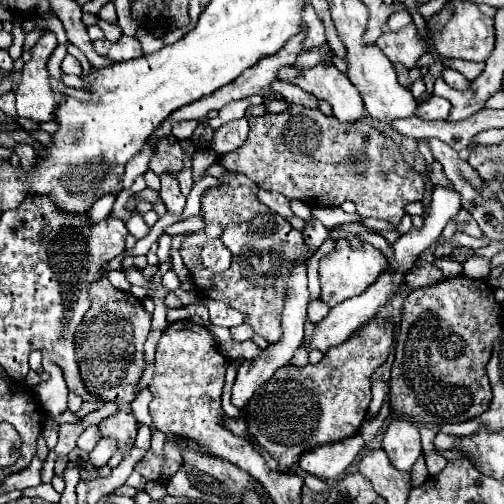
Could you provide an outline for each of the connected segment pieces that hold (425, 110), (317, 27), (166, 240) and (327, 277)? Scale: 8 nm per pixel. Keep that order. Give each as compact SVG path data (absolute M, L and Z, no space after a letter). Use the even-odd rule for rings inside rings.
M432 96L424 104L418 106L416 114L424 120L446 120L448 114L450 114L450 108L452 108L452 104L446 98Z
M306 4L302 20L306 24L306 40L302 44L302 50L312 50L316 46L322 46L326 42L326 34L324 34L324 24L318 18L318 14L314 12L312 4Z
M162 232L160 240L158 240L158 252L156 252L158 258L160 258L160 262L164 262L170 256L170 242L172 242L172 236L166 234L166 232Z
M332 230L330 236L336 242L336 248L326 254L320 260L320 286L322 286L322 300L334 308L336 304L362 294L372 280L376 280L376 276L380 276L380 268L384 268L384 256L380 256L380 250L376 250L374 246L370 246L368 242L358 240L354 234L346 234L340 230Z

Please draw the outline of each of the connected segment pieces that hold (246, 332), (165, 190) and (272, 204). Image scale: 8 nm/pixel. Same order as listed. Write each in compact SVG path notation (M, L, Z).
M240 324L240 326L232 328L230 334L232 334L232 338L234 338L236 342L244 342L244 340L250 340L250 338L254 336L254 328L248 326L248 324Z
M162 176L162 188L160 188L160 198L164 200L166 208L174 216L182 216L182 208L186 204L186 198L182 196L178 188L178 180L174 176Z
M260 190L260 192L258 192L258 198L260 198L260 202L264 202L270 210L278 212L282 218L292 218L292 216L294 216L292 210L290 210L290 200L288 200L286 196Z

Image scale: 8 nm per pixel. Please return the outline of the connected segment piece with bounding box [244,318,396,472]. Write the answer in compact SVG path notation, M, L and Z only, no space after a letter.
M386 318L372 320L346 342L332 346L322 362L302 368L286 364L254 392L244 408L248 430L254 442L278 462L282 472L288 472L306 450L358 434L372 400L370 378L386 362L394 332L396 322Z

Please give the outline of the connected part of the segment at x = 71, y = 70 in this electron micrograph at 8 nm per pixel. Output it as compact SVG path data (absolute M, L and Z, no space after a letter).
M68 54L68 56L62 60L62 72L64 72L64 74L76 74L76 76L80 76L80 74L82 74L80 62L78 62L74 56Z

